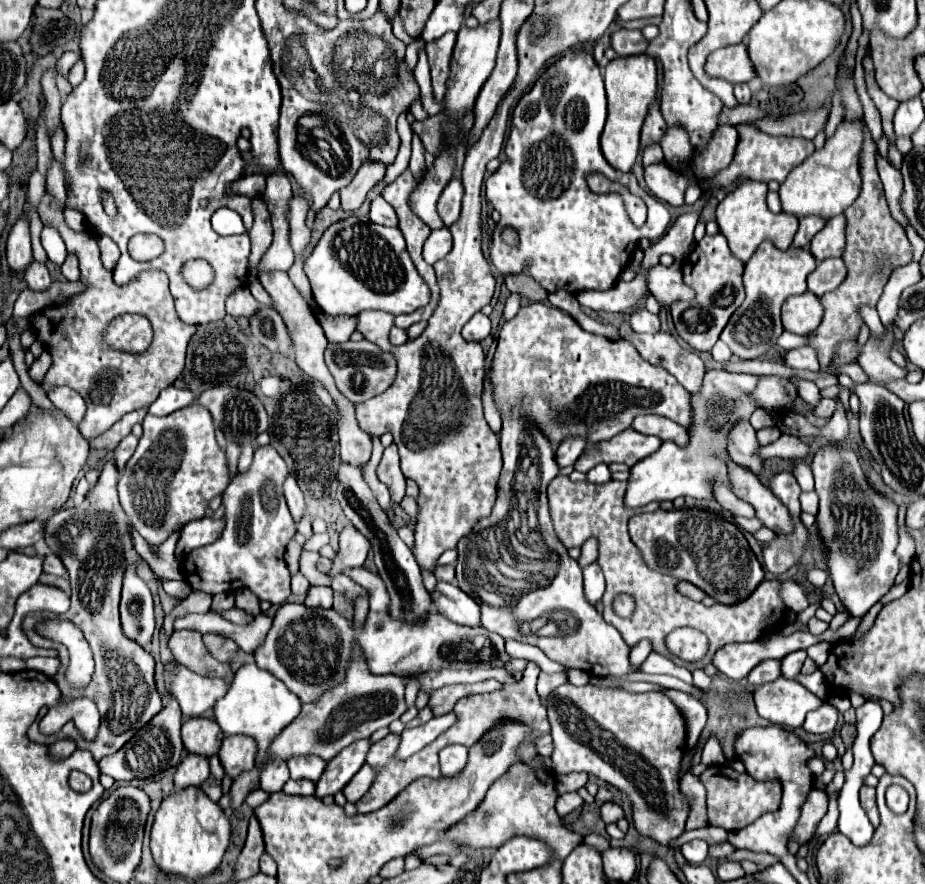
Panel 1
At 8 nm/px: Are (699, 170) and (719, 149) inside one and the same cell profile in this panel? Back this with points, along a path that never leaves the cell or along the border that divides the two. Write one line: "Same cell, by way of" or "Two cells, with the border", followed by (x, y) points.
Same cell, by way of (709, 162)

